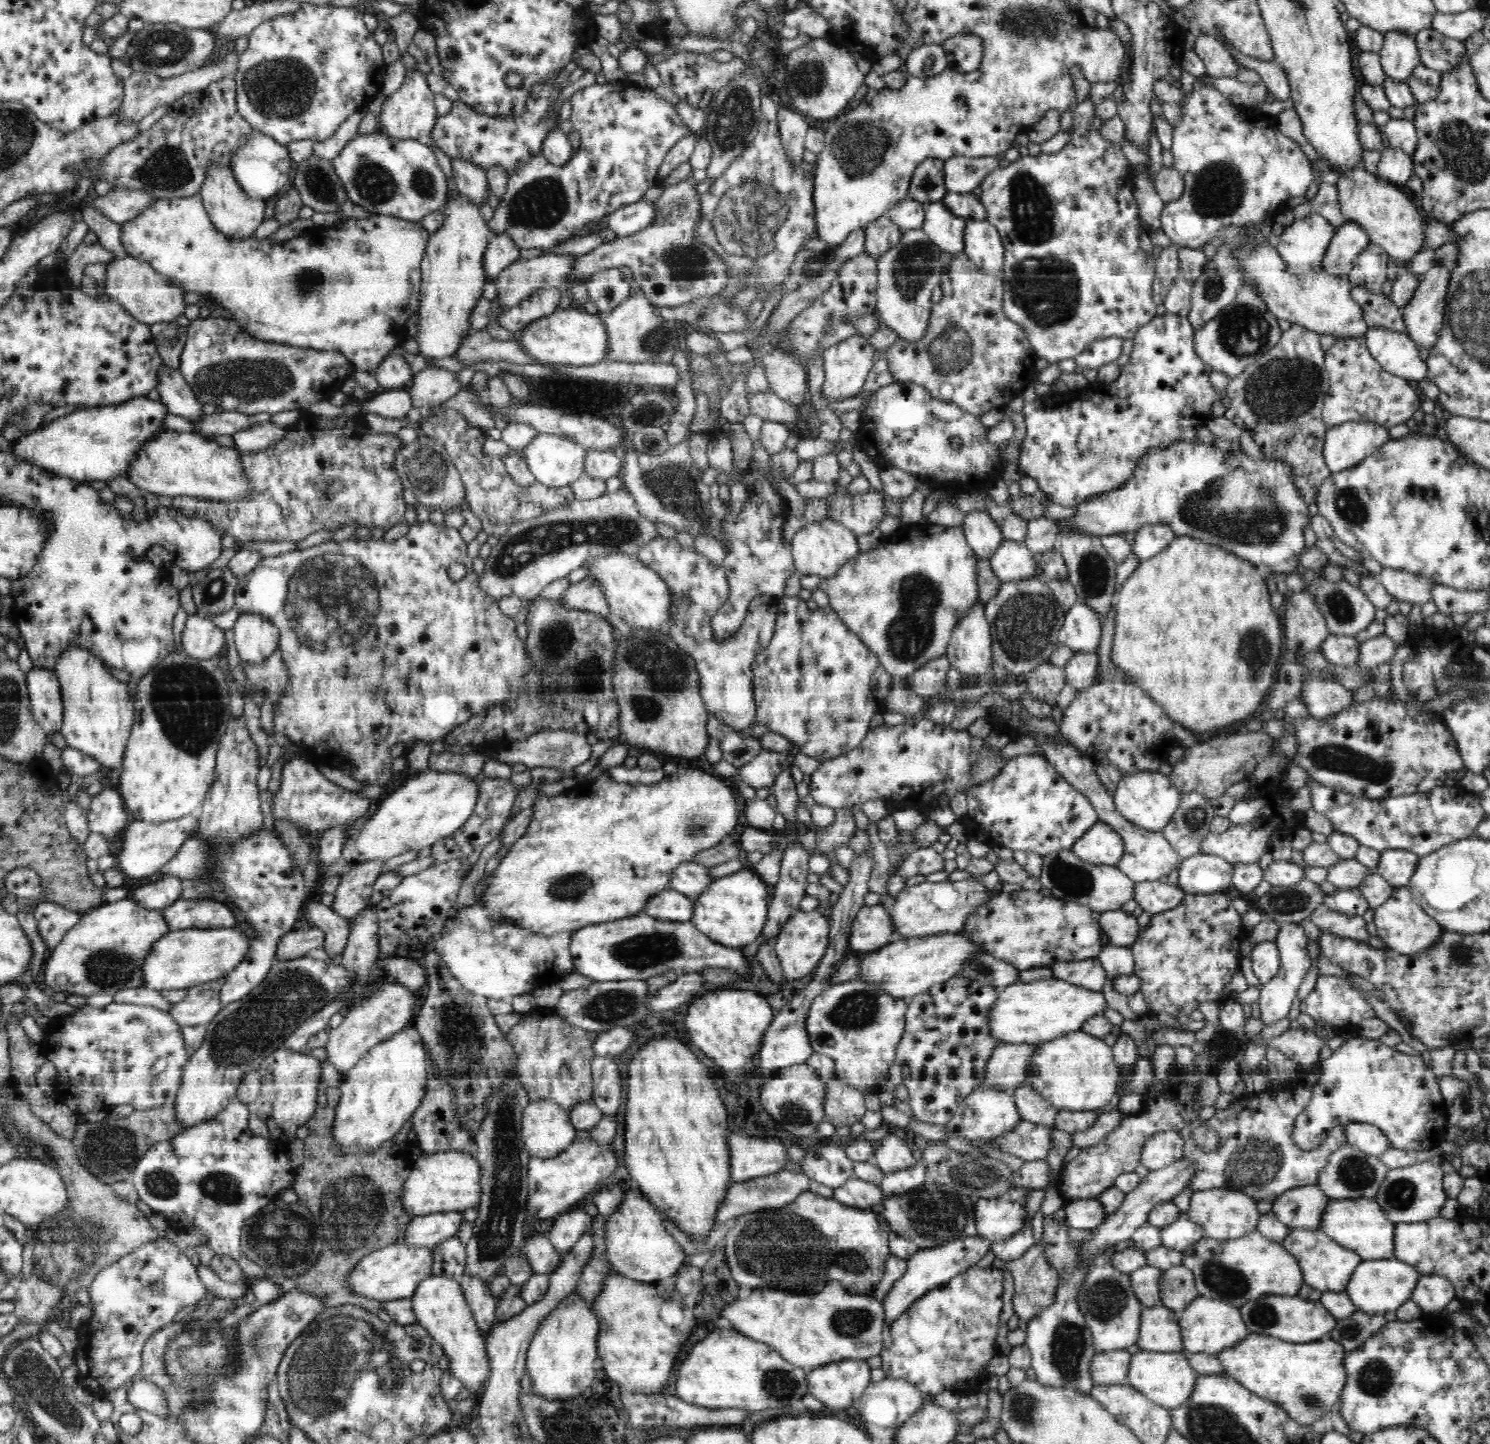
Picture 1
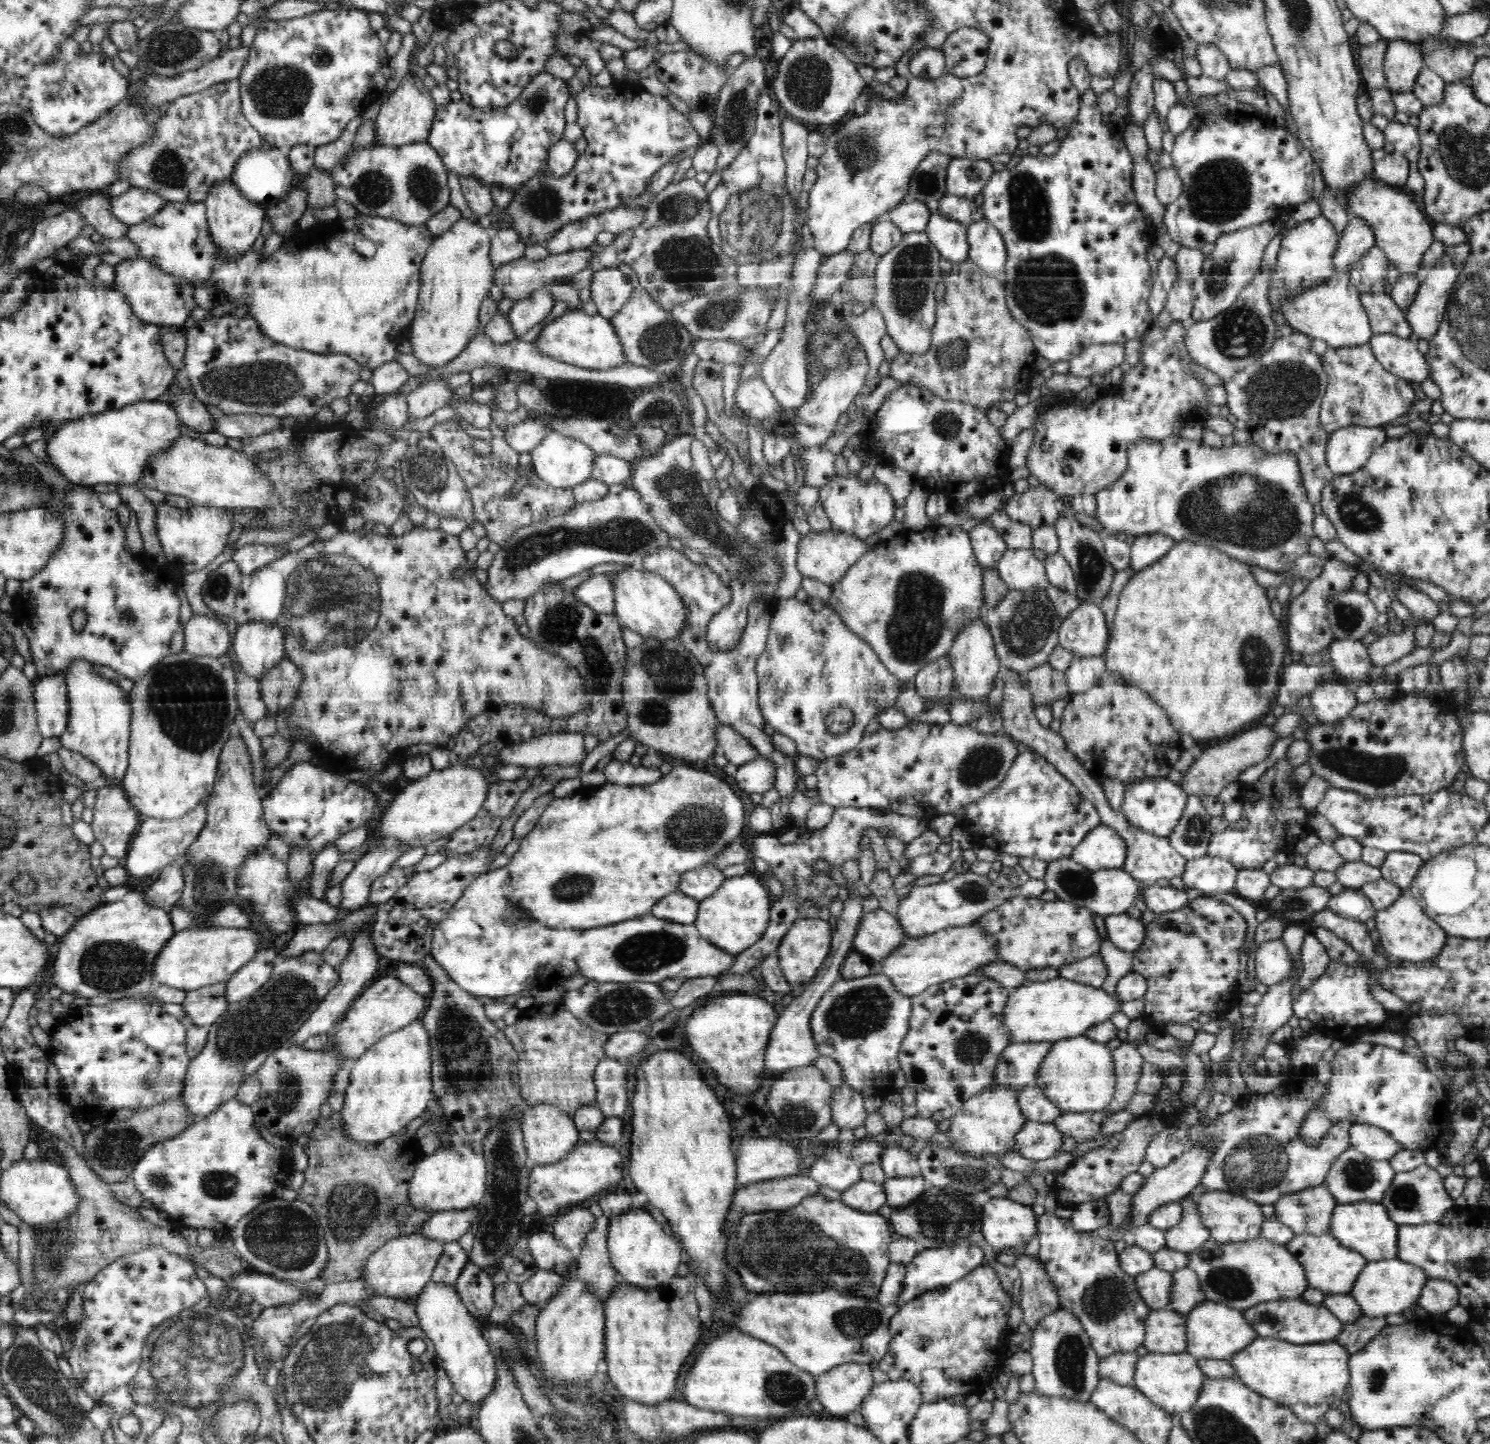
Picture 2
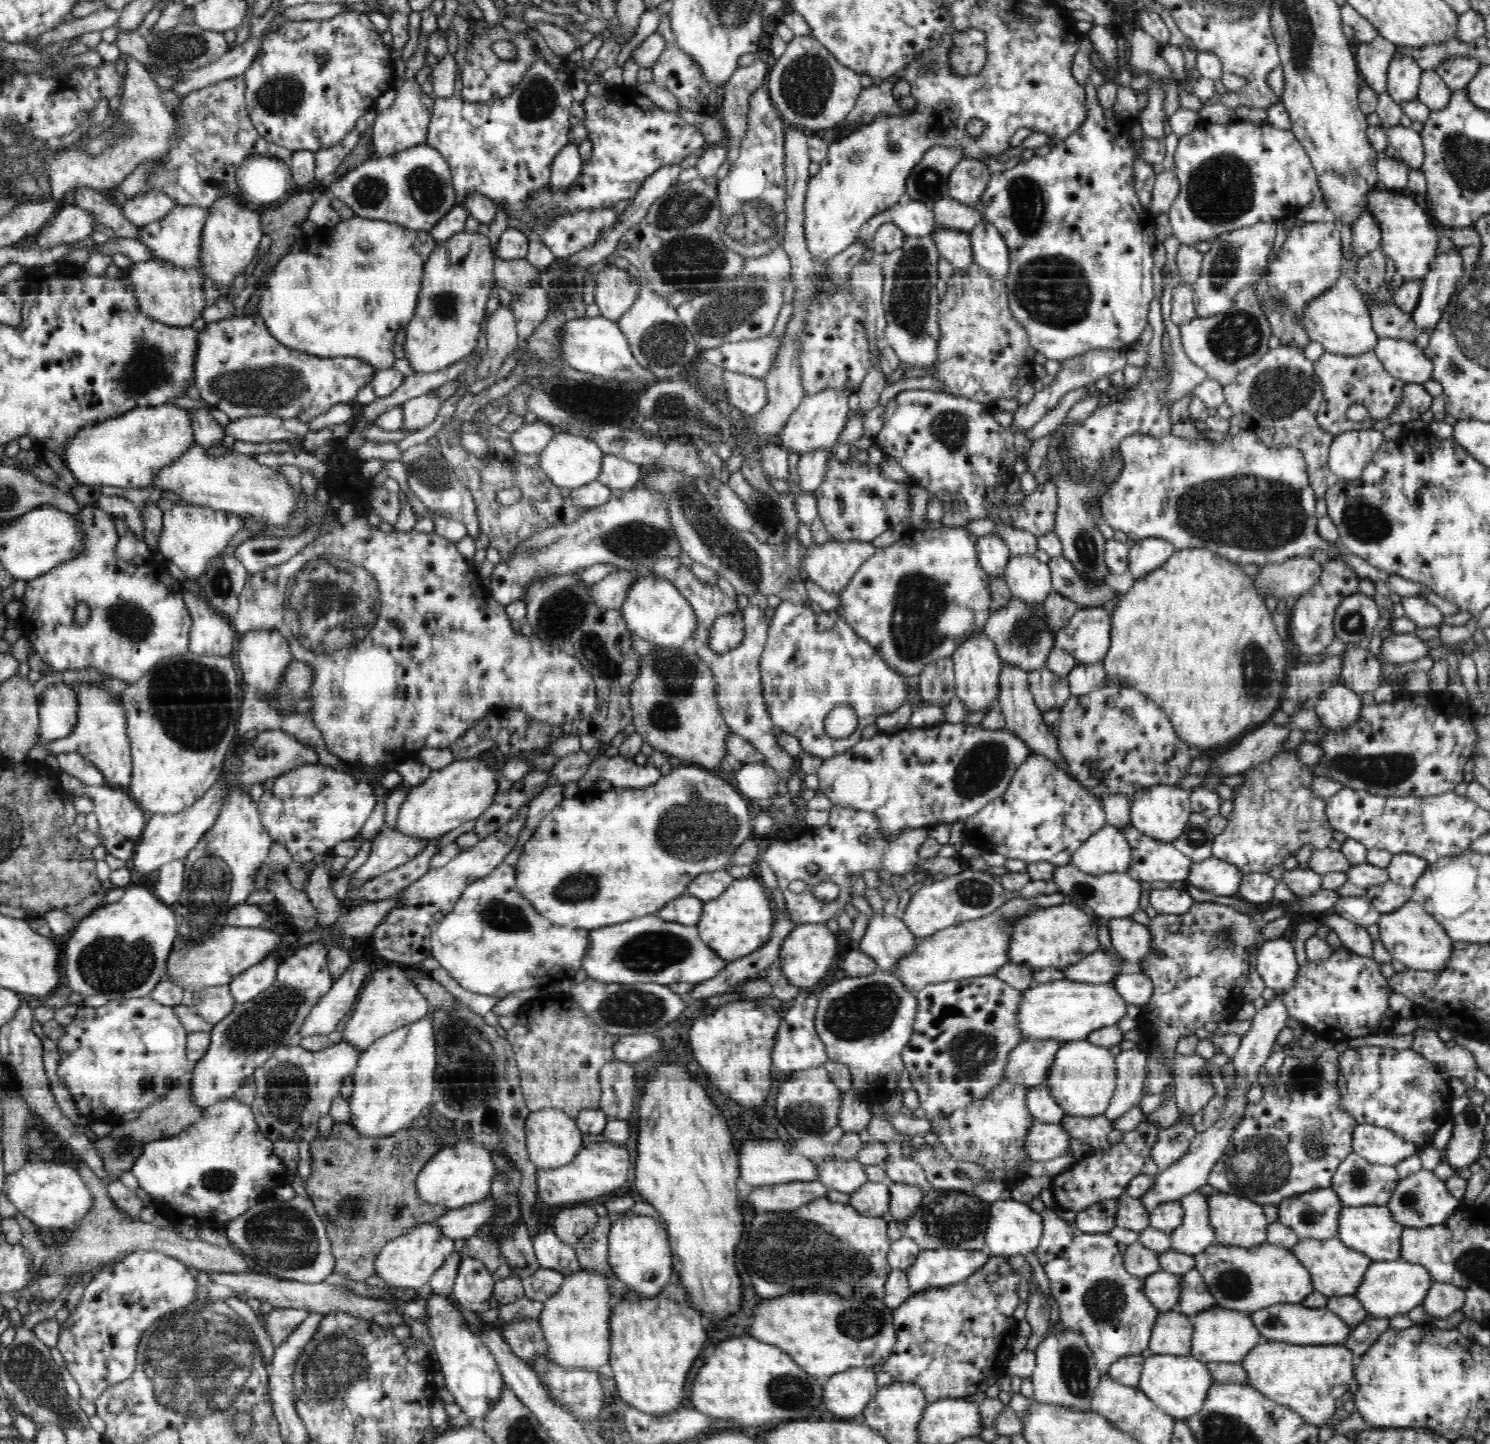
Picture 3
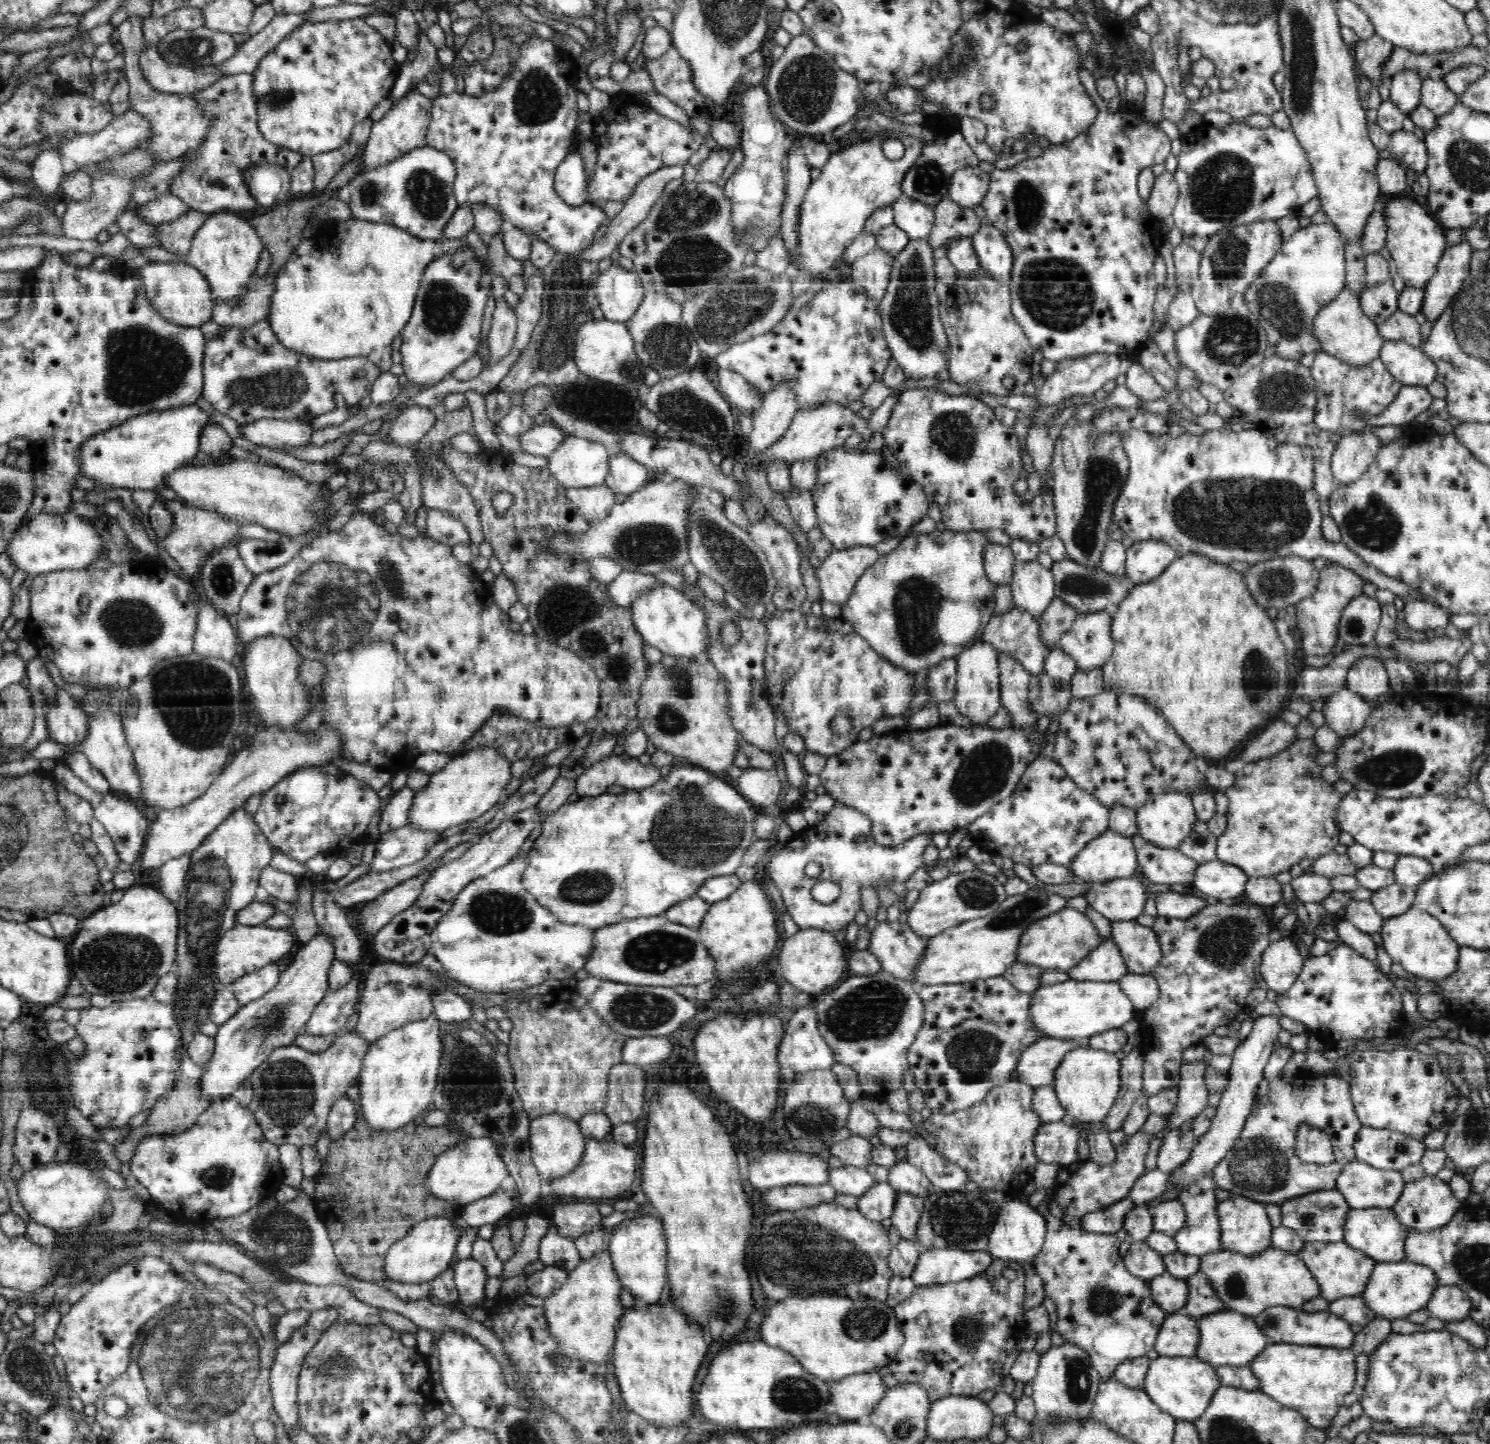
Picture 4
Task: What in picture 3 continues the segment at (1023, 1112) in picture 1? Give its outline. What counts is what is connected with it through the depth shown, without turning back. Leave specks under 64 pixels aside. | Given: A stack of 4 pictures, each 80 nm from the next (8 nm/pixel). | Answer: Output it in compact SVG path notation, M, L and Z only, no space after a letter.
M1046 1085L1031 1087L1027 1092L1027 1107L1035 1120L1045 1123L1060 1123L1065 1117L1065 1110L1060 1108L1051 1089Z

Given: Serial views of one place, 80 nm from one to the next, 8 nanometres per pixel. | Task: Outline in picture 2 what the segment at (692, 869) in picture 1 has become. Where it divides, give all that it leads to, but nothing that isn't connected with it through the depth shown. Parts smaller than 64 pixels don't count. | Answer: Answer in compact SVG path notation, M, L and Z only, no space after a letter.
M714 865L700 867L698 870L686 872L679 884L679 891L701 901L710 896L726 878L720 868Z

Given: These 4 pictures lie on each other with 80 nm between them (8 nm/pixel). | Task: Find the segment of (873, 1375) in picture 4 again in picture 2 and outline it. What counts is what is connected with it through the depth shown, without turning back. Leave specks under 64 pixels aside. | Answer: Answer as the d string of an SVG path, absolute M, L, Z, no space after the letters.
M846 1363L816 1377L816 1400L830 1414L848 1414L860 1408L874 1386L869 1364Z

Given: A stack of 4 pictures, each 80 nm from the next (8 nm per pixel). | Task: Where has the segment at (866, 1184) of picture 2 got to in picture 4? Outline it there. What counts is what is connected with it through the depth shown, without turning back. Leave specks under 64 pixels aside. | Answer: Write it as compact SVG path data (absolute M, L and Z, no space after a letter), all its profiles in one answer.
M888 1182L878 1183L858 1197L857 1210L867 1220L883 1222L883 1220L891 1219L896 1200L898 1200L897 1191Z

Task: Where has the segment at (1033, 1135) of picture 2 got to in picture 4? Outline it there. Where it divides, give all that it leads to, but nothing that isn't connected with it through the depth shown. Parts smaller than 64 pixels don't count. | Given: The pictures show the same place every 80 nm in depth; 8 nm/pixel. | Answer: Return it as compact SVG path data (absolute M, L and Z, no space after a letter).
M1072 1121L1042 1123L1035 1134L1035 1155L1042 1162L1075 1166L1081 1134Z

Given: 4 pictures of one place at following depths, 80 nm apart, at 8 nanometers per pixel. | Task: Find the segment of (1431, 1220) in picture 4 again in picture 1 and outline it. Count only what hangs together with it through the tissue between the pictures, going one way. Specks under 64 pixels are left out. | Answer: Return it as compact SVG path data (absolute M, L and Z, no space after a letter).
M1431 1161L1419 1162L1404 1168L1391 1169L1387 1172L1383 1187L1374 1199L1384 1210L1386 1217L1394 1223L1427 1223L1440 1217L1440 1208L1446 1204L1448 1196L1444 1191L1440 1164Z

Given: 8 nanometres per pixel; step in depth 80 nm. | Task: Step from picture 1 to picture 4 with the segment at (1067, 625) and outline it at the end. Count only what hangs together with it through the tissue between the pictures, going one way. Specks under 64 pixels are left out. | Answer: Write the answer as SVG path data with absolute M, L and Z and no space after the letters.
M1106 611L1079 613L1055 648L1062 649L1084 671L1103 667L1114 648L1112 619Z

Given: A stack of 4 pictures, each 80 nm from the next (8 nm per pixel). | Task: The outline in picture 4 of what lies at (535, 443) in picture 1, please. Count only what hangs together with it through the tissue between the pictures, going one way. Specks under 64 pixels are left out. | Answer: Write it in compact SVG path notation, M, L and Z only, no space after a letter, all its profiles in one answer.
M567 435L547 458L547 469L567 489L604 486L610 471L610 456L602 443Z

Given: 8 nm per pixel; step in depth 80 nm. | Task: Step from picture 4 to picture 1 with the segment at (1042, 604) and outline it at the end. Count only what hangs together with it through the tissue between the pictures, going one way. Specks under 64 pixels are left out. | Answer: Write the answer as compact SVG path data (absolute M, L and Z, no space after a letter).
M1004 539L1001 546L989 556L989 563L1002 583L1019 581L1033 577L1037 566L1032 556L1033 552L1025 543Z

